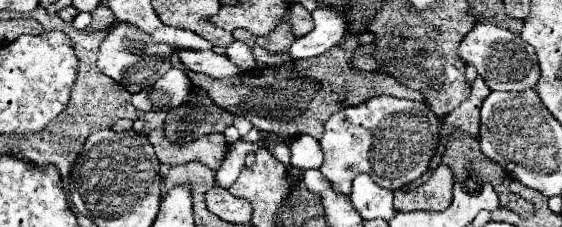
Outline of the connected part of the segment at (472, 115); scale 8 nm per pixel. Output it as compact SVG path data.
M477 77L475 83L473 83L473 87L471 87L469 99L465 99L465 101L461 103L461 107L455 109L455 111L443 121L443 125L441 125L441 129L439 129L439 135L441 135L439 147L437 147L435 157L431 159L431 167L429 167L427 173L421 175L415 183L409 183L409 187L403 187L403 191L411 191L411 189L417 189L419 185L427 183L427 179L429 179L431 173L433 173L433 169L441 163L441 157L443 157L445 145L447 145L447 137L451 137L457 129L463 131L463 133L469 133L473 139L479 139L479 137L477 137L477 135L479 135L479 107L481 107L483 99L485 99L489 93L491 93L491 89L483 83L481 77Z

